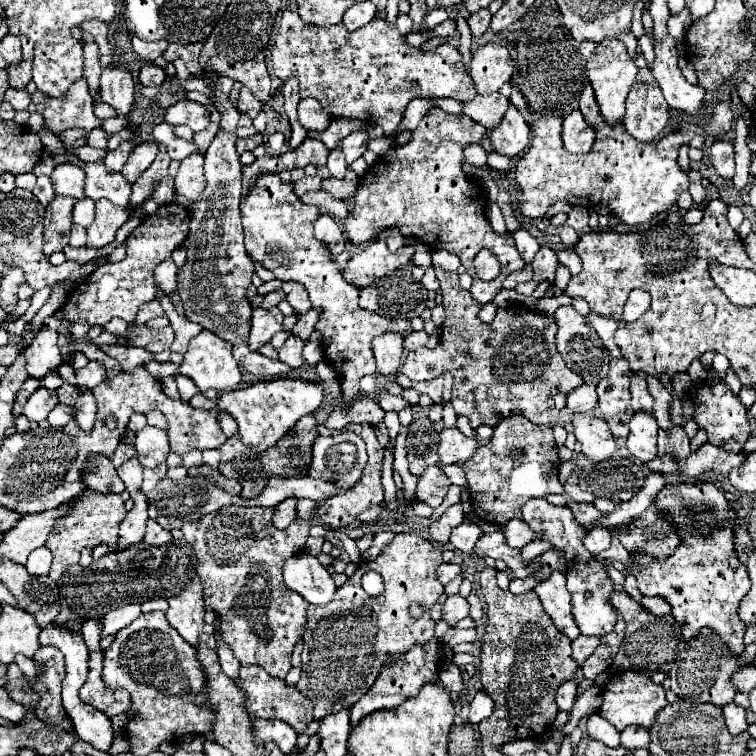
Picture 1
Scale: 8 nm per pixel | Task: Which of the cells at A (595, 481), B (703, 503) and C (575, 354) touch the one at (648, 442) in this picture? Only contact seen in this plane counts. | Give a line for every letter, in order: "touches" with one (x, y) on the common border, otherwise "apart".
A: touches (637, 459)
B: apart
C: apart

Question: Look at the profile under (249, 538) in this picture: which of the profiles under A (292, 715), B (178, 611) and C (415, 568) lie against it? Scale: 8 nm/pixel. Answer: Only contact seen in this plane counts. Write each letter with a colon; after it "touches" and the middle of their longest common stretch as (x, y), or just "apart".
A: touches (264, 670)
B: touches (202, 586)
C: touches (305, 622)

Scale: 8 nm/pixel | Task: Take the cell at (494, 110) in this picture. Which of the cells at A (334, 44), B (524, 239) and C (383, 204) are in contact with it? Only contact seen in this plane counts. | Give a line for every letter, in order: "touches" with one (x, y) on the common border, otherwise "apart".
A: touches (470, 99)
B: apart
C: touches (474, 121)

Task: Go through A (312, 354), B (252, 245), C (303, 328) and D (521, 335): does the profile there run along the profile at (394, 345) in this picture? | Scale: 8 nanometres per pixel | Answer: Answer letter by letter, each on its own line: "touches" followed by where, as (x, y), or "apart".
A: apart
B: touches (372, 349)
C: apart
D: touches (400, 361)

